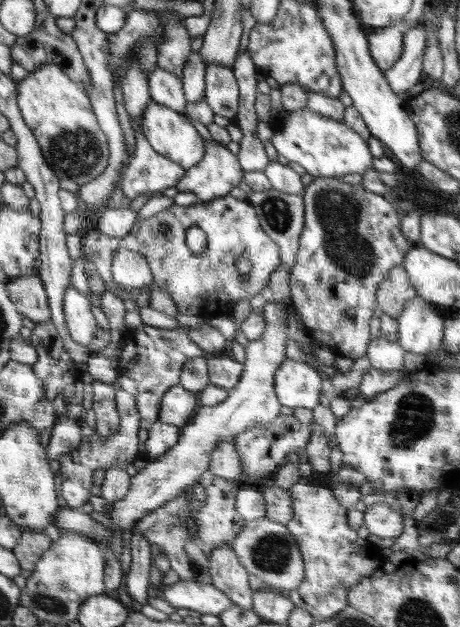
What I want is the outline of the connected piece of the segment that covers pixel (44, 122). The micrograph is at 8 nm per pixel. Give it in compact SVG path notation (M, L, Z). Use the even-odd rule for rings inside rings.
M56 64L41 65L17 84L18 104L24 120L36 135L45 160L60 180L73 180L79 186L97 179L107 168L109 140L100 129L85 91Z

